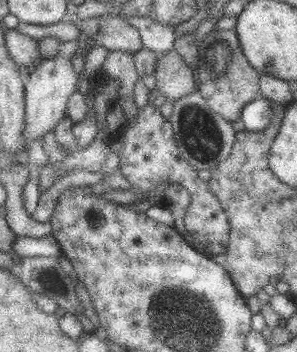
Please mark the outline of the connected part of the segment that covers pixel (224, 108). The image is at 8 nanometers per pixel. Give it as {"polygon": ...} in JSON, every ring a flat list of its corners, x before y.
{"polygon":[[235,29,214,30,207,39,202,39,198,43,198,49,199,63,194,70,198,91,214,112,225,121,238,122,242,108,260,95,259,81,262,74,258,73,246,59]]}

